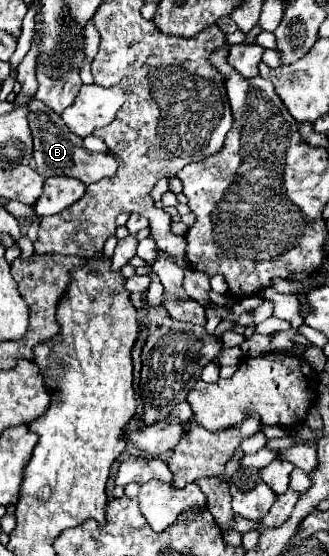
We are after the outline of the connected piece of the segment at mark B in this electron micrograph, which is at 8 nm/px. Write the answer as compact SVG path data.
M31 100L27 106L29 106L29 126L31 126L31 134L33 134L33 146L35 146L33 160L37 162L37 172L43 178L73 176L87 186L87 184L99 182L101 178L115 176L117 162L107 154L93 154L93 152L85 150L83 140L67 130L61 116L57 116L53 110L47 110L47 106L43 106L43 102Z

